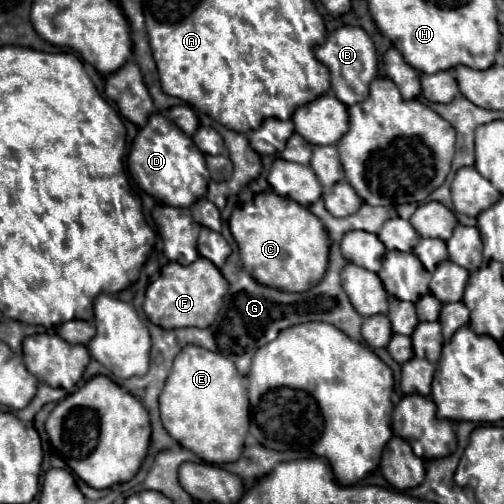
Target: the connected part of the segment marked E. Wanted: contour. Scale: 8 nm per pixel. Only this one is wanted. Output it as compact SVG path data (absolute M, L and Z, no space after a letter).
M185 345L173 361L159 407L167 433L199 459L215 465L239 459L249 429L249 401L247 389L227 357L197 345Z

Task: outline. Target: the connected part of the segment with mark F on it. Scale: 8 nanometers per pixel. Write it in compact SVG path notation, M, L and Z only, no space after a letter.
M197 259L195 263L183 267L179 263L169 263L161 269L161 277L155 279L147 287L145 295L145 315L151 323L163 329L179 329L179 327L209 327L217 311L221 309L223 297L229 289L229 283L219 273L219 269L209 263L209 259Z

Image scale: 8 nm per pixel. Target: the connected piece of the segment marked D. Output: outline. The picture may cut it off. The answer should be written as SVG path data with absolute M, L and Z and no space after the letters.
M159 113L151 115L147 125L139 129L127 157L127 167L135 183L145 193L151 193L155 199L171 207L189 207L207 193L209 171L203 153L197 151L189 135Z

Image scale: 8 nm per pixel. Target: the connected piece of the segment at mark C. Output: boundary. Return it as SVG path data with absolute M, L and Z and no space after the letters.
M257 193L250 203L234 208L229 228L239 245L243 269L261 285L299 293L317 285L325 275L329 259L327 231L319 217L307 207L293 203L293 199L283 199L277 193Z

